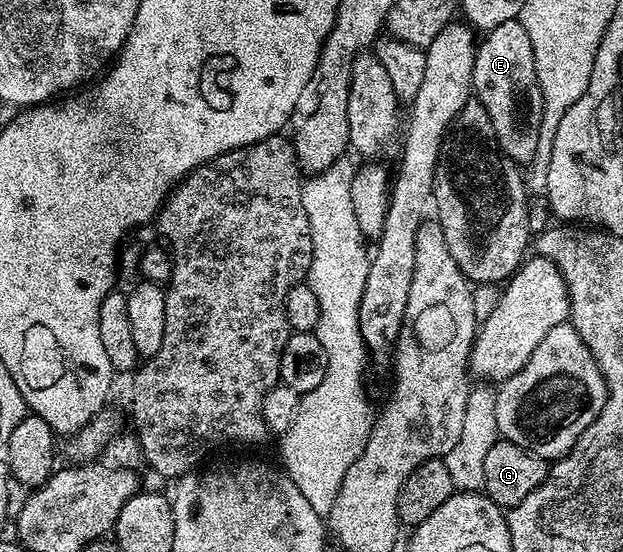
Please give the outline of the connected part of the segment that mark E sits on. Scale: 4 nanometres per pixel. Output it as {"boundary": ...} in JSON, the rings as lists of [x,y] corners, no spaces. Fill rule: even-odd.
{"boundary":[[[520,20],[507,21],[483,34],[476,47],[472,88],[482,107],[486,107],[490,123],[494,123],[500,150],[517,163],[532,161],[542,125],[544,93],[534,67],[534,47],[530,47],[530,35],[526,35]]]}

